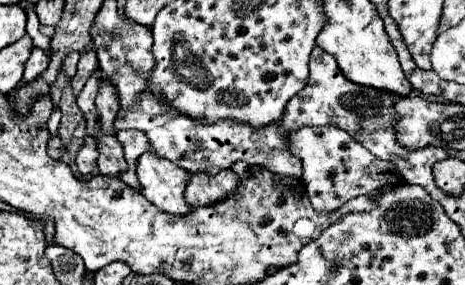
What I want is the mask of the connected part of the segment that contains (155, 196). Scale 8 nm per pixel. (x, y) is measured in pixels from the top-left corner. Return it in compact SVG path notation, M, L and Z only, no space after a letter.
M145 151L137 159L135 167L139 177L139 193L149 203L167 213L183 215L189 211L189 205L183 201L183 185L187 185L189 177L185 169L151 151Z

